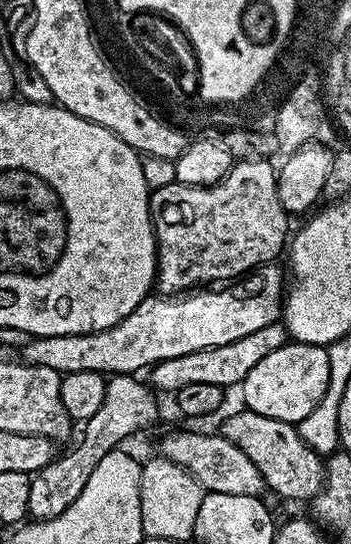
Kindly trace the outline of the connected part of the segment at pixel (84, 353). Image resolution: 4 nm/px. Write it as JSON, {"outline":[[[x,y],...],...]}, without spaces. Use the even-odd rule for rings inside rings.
{"outline":[[[275,262],[266,263],[262,267],[257,267],[255,271],[229,282],[227,285],[221,286],[219,289],[192,289],[187,293],[176,293],[169,297],[164,293],[149,293],[138,306],[134,309],[134,313],[130,313],[122,321],[118,321],[118,325],[114,325],[105,331],[95,331],[89,335],[42,335],[33,337],[29,344],[22,349],[23,362],[34,365],[35,367],[45,367],[46,369],[54,369],[60,372],[61,376],[69,375],[70,373],[86,373],[87,371],[99,371],[107,373],[112,377],[128,377],[133,373],[140,373],[145,369],[151,369],[157,363],[162,361],[170,361],[174,357],[182,357],[186,353],[198,353],[198,349],[214,349],[218,345],[230,345],[230,341],[239,341],[242,337],[247,337],[249,333],[255,333],[257,329],[266,329],[266,325],[277,322],[282,315],[282,300],[286,294],[286,271],[283,266],[277,265]]]}

